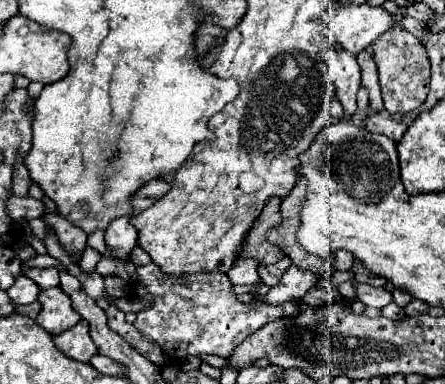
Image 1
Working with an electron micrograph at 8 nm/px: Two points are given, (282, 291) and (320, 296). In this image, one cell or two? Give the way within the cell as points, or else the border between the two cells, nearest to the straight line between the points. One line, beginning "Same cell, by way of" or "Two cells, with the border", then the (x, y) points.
Two cells, with the border (302, 300), (303, 297), (310, 291), (310, 288), (313, 288), (314, 286), (318, 285)

